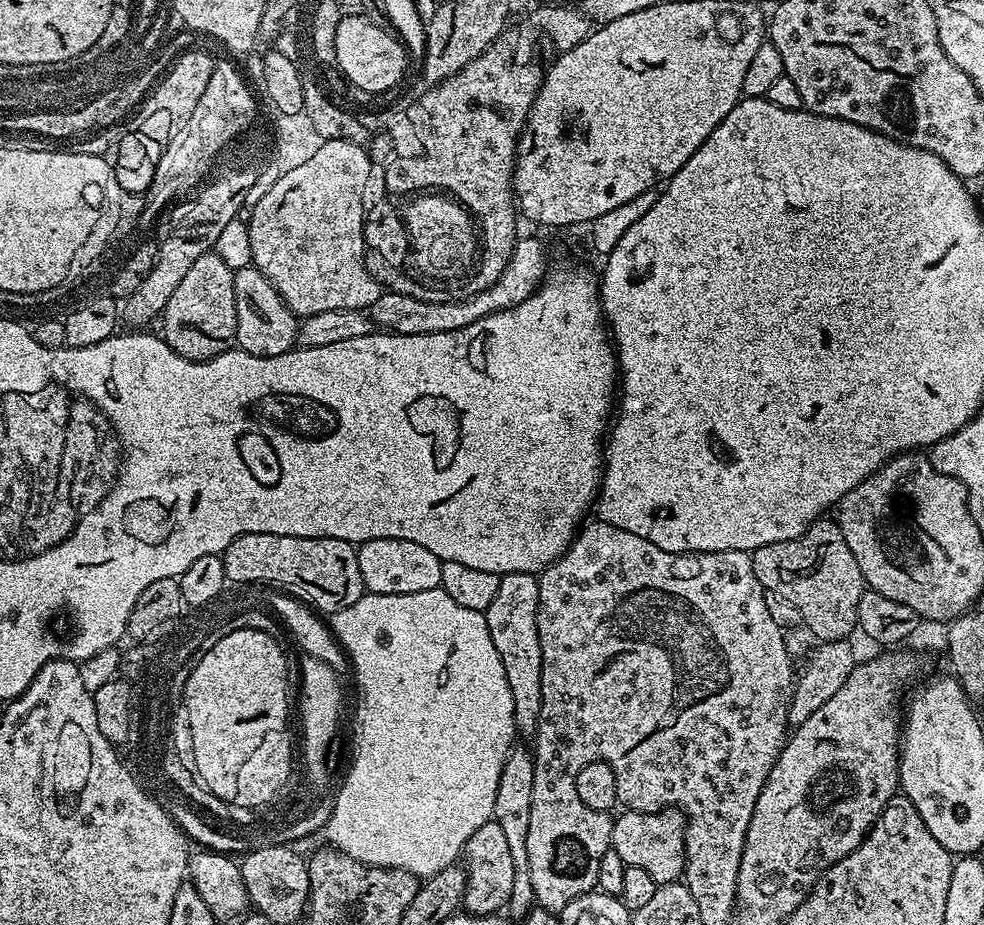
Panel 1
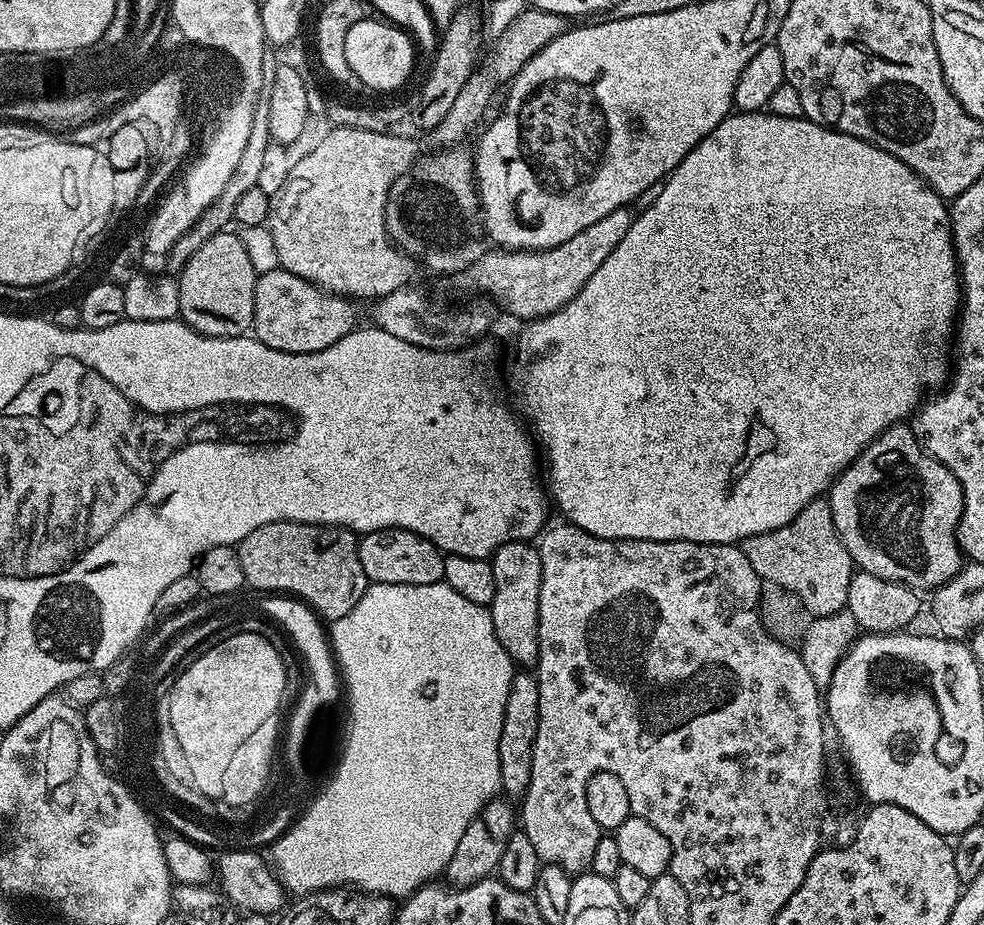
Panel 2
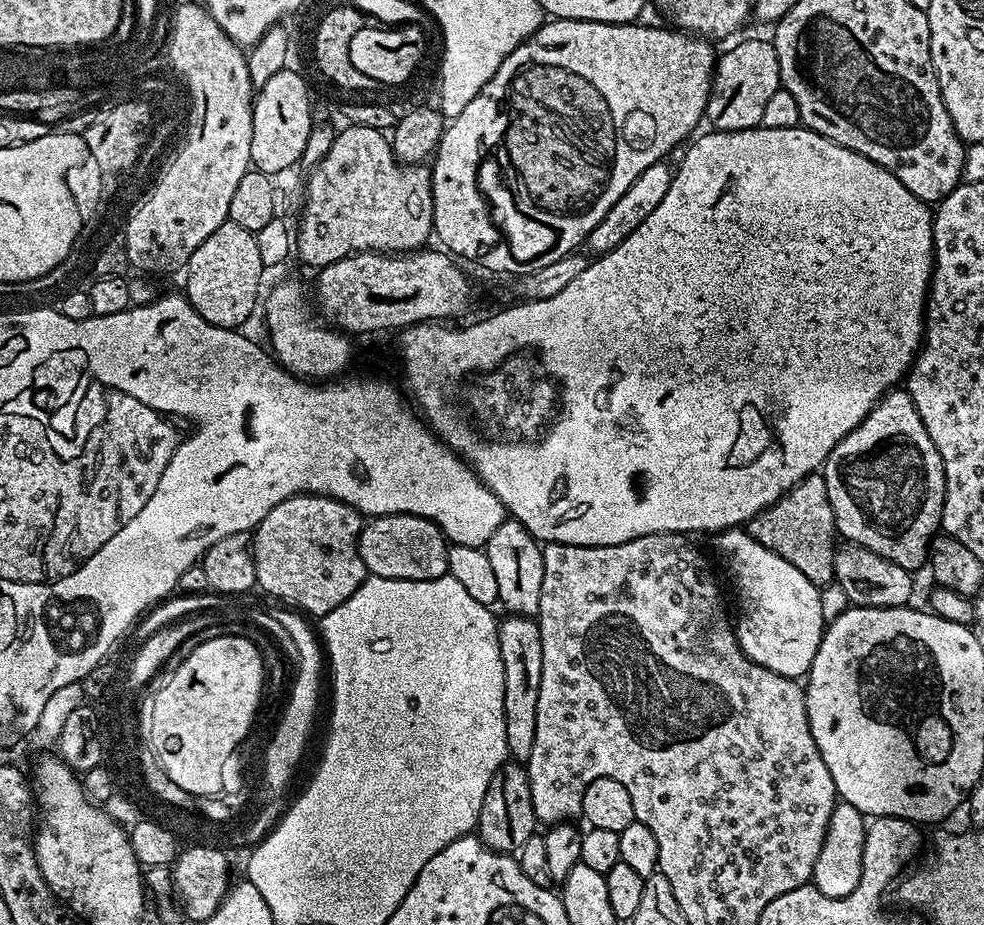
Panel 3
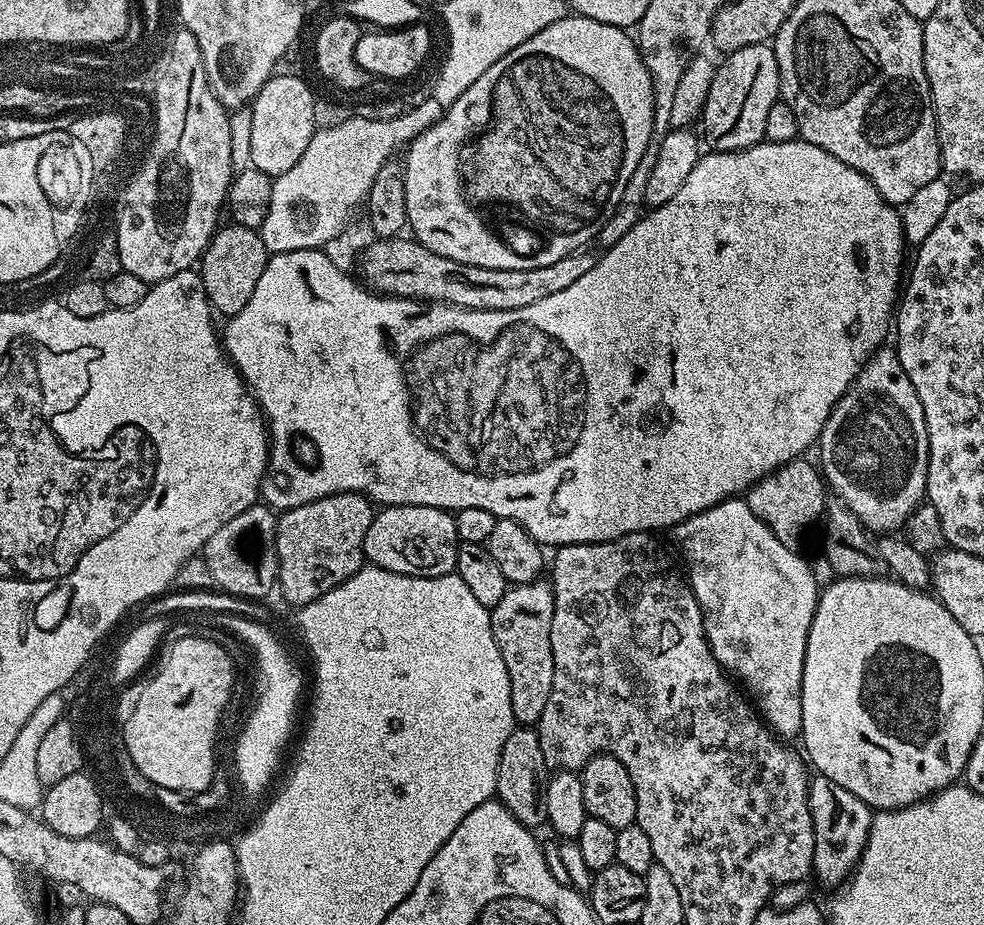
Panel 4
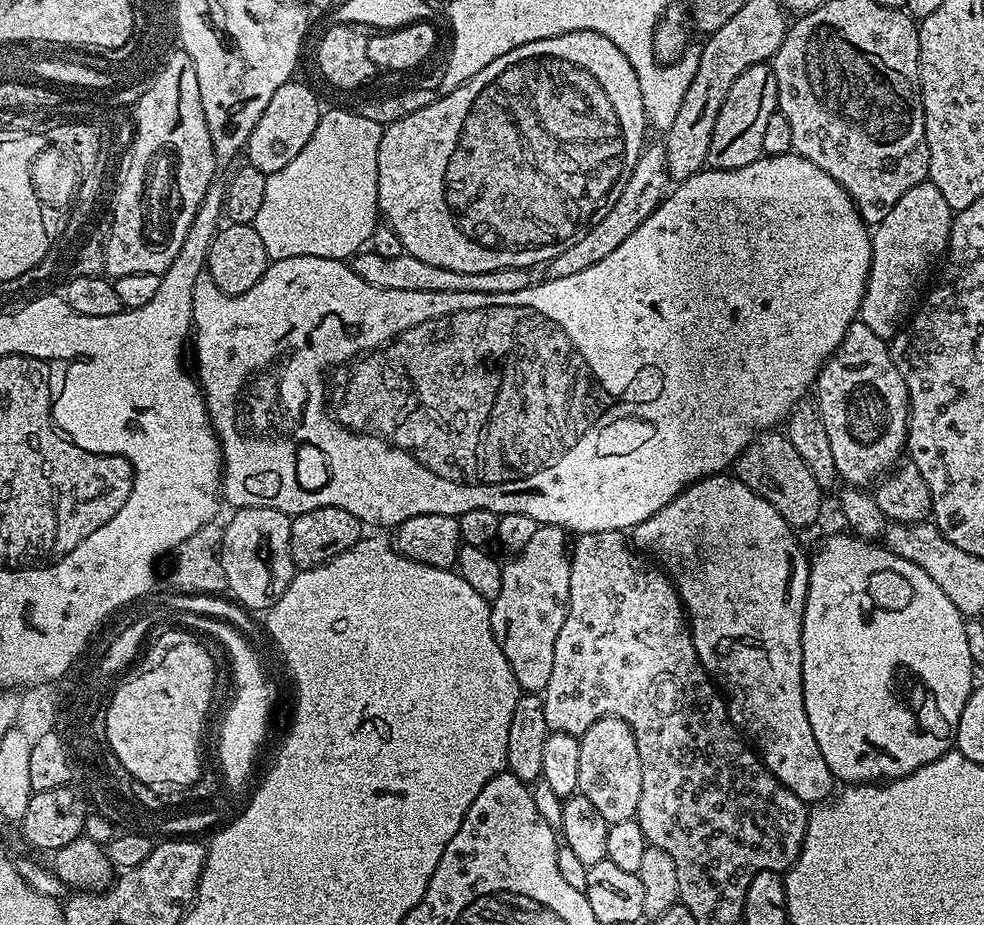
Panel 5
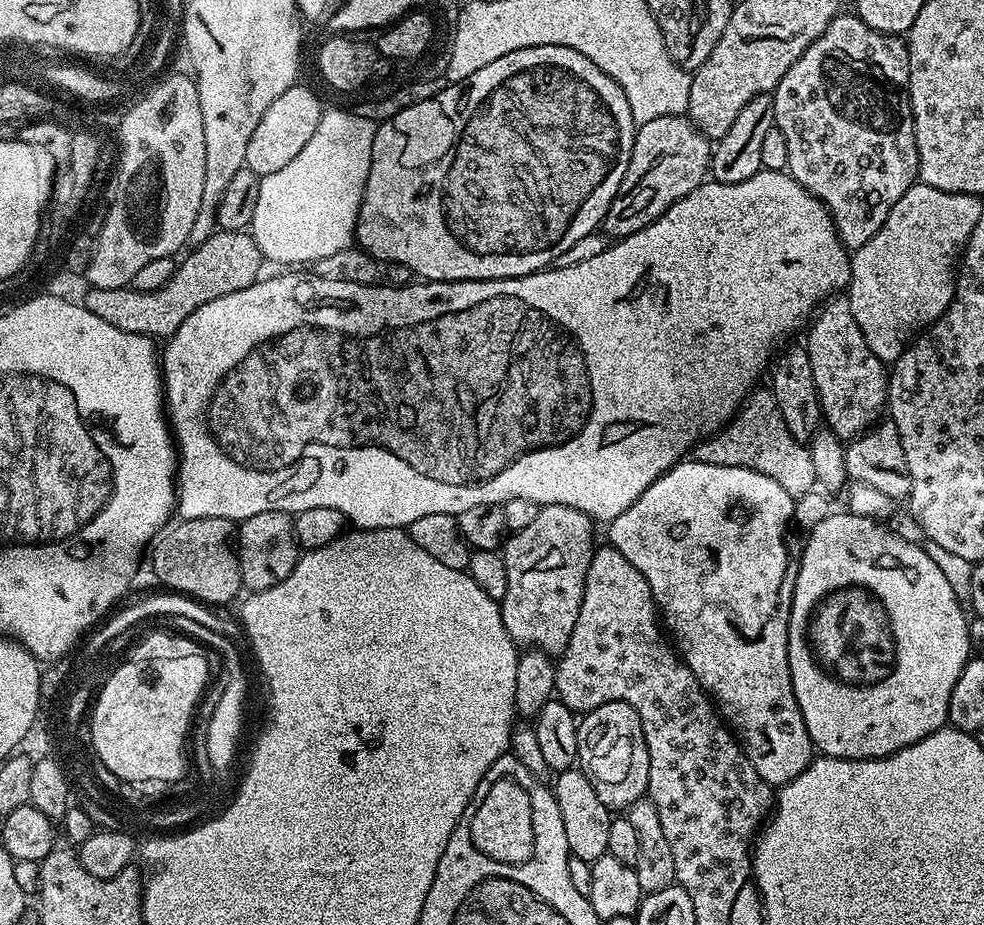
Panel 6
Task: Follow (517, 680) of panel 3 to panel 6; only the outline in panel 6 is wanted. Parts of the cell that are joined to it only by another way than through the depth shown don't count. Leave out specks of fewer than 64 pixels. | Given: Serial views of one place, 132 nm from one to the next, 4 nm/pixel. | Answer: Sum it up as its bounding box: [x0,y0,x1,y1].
[498,504,594,658]

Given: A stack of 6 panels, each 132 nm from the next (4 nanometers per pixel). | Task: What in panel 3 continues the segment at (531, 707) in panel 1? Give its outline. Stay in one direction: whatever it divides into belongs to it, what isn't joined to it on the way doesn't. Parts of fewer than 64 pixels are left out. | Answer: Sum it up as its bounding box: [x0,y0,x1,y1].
[483,518,544,617]

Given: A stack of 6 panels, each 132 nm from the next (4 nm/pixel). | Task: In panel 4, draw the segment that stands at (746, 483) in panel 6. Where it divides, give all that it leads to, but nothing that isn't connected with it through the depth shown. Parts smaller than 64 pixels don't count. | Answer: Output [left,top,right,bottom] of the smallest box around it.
[674,498,873,886]

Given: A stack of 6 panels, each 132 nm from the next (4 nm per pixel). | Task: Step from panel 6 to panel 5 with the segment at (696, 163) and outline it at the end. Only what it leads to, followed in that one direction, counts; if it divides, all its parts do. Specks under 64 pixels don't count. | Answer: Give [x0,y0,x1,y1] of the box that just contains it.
[547,143,670,279]

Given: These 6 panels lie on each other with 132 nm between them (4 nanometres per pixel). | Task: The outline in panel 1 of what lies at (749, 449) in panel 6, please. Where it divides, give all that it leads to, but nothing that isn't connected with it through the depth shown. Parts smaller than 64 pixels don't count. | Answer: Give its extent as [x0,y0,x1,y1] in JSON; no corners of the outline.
[750,519,866,641]

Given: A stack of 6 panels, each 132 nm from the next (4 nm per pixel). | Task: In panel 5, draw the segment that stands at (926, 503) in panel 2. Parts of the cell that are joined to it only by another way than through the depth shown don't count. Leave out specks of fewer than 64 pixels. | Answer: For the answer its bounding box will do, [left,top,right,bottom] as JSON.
[814,319,908,485]

